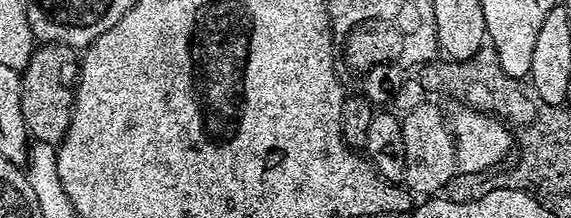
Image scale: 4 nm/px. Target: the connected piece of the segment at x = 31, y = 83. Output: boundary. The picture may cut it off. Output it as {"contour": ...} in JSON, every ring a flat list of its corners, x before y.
{"contour":[[61,43,37,46,20,77,20,104,29,136,37,143,58,145,72,120,72,100,78,78,78,55]]}

